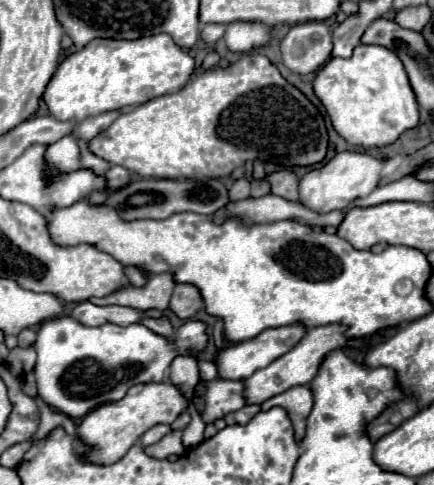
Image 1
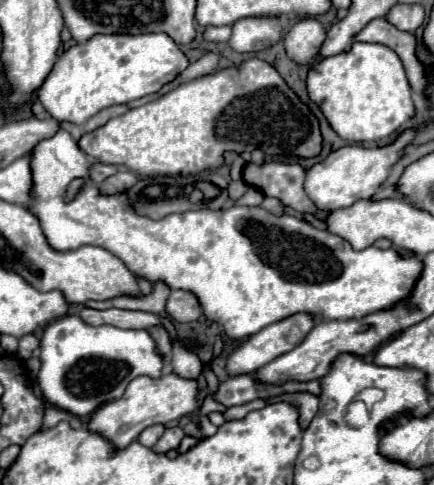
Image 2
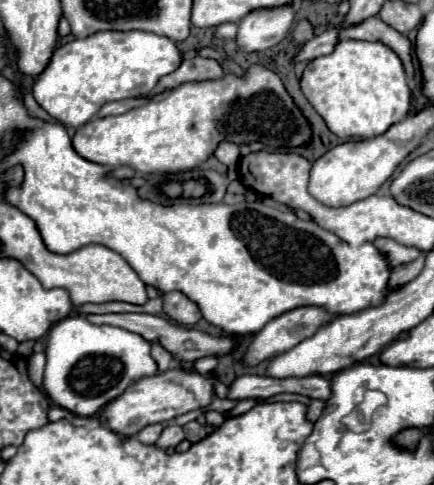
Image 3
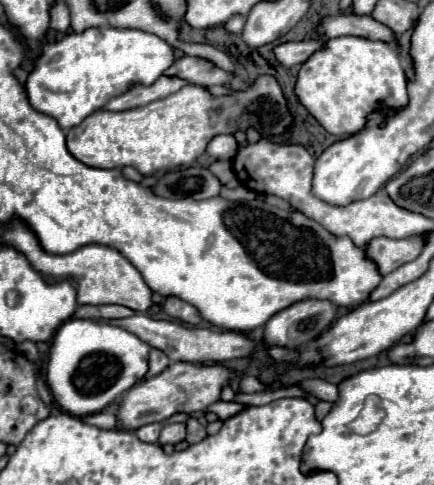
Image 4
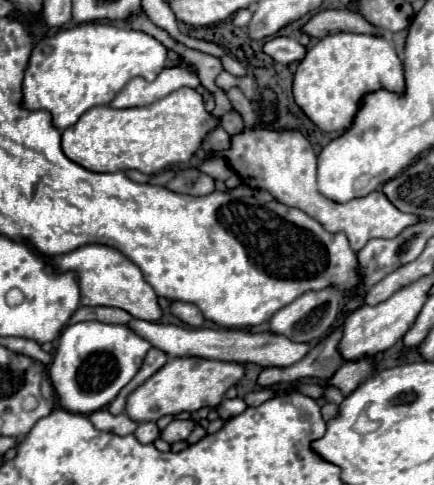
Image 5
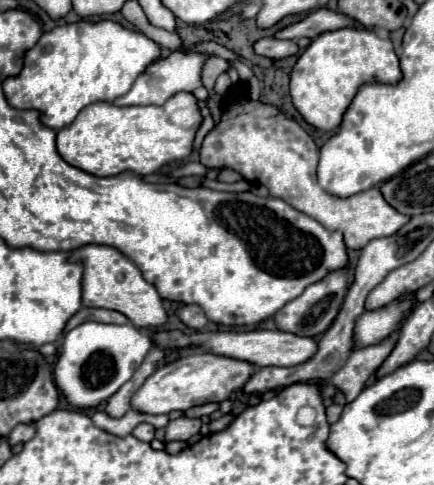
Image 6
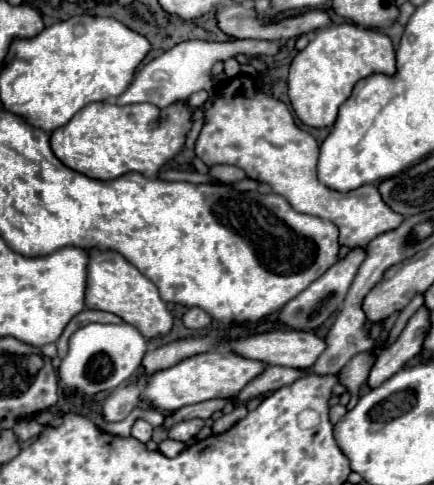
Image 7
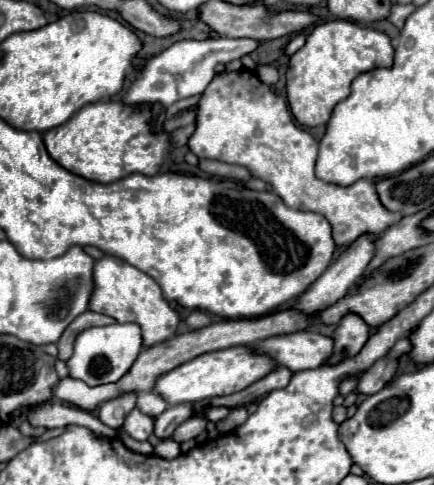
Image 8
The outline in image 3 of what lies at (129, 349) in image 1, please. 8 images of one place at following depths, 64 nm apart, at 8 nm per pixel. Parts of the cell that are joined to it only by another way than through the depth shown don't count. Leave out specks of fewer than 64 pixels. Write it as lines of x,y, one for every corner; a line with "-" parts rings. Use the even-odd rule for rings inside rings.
68,316
48,332
44,390
50,400
72,414
96,416
96,412
116,400
132,382
154,376
156,372
150,342
124,328
96,326
84,316

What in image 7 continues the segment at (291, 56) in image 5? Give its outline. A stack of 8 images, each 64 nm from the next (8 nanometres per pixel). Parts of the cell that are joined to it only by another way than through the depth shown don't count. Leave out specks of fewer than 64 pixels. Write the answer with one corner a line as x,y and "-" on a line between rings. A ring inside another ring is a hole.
186,40
166,50
162,56
150,60
128,86
128,90
116,98
116,104
138,104
150,102
158,108
168,108
178,100
186,100
190,94
206,90
210,92
214,86
212,66
216,62
226,62
238,54
258,56
258,54
276,54
282,42
266,42
266,40
226,40
226,42
204,42
204,40

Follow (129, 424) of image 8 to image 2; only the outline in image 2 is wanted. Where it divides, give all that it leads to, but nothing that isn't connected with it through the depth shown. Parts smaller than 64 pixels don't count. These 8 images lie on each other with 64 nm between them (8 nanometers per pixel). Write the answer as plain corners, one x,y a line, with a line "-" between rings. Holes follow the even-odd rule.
156,424
156,426
150,426
150,428
146,428
140,436
138,436
138,442
140,444
144,444
144,446
148,446
148,448
152,448
154,444
156,444
156,440
164,434
164,426
162,424

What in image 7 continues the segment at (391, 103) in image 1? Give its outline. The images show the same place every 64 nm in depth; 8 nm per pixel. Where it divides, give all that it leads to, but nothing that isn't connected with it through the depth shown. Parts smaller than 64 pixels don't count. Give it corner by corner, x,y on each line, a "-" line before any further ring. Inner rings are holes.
330,24
314,32
314,38
296,54
288,74
288,96
296,116
312,128
332,126
340,104
350,96
354,84
374,72
394,74
392,40
372,28
356,24

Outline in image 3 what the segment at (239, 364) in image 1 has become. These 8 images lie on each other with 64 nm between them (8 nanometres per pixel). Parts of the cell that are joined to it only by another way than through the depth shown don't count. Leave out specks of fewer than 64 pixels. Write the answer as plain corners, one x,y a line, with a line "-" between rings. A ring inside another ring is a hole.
300,306
276,316
256,334
244,362
252,366
292,350
304,338
314,336
318,328
324,326
328,316
330,312
320,306

